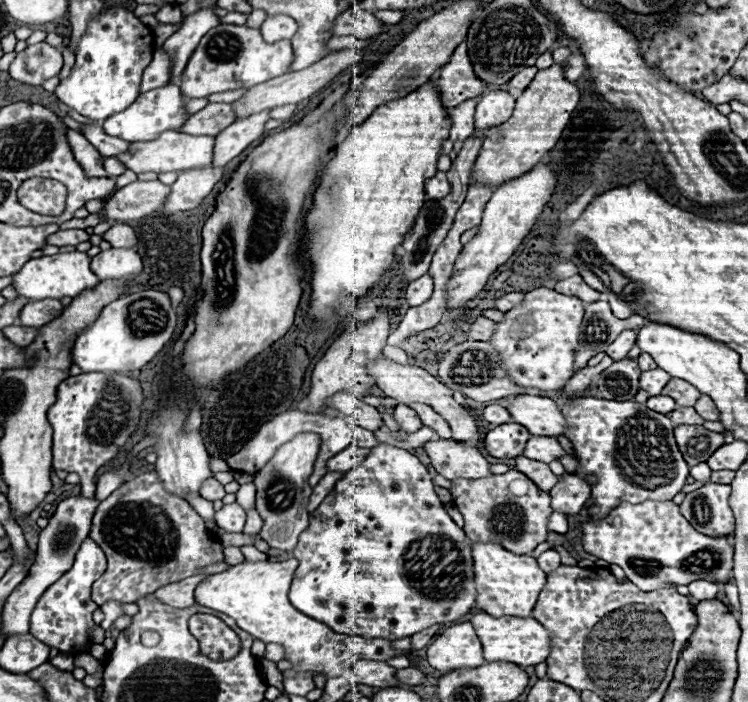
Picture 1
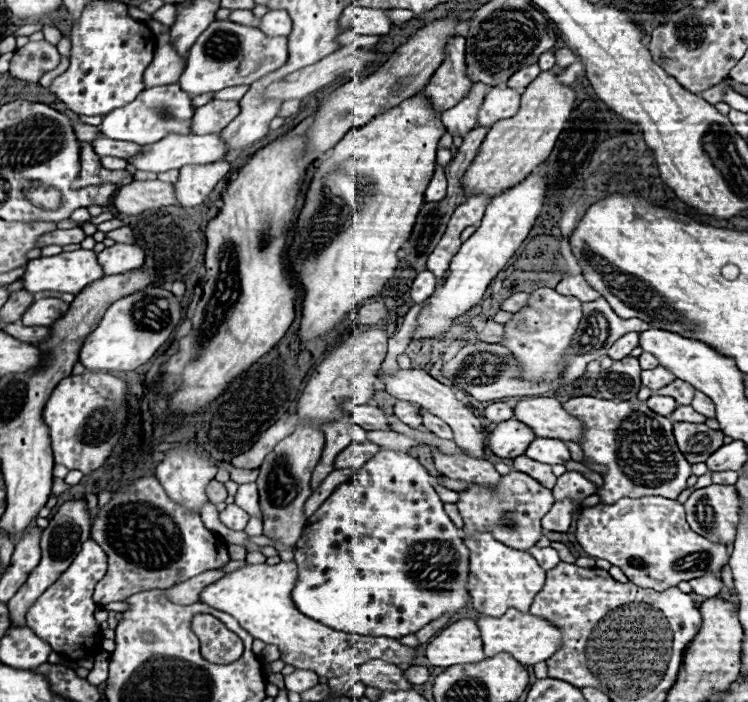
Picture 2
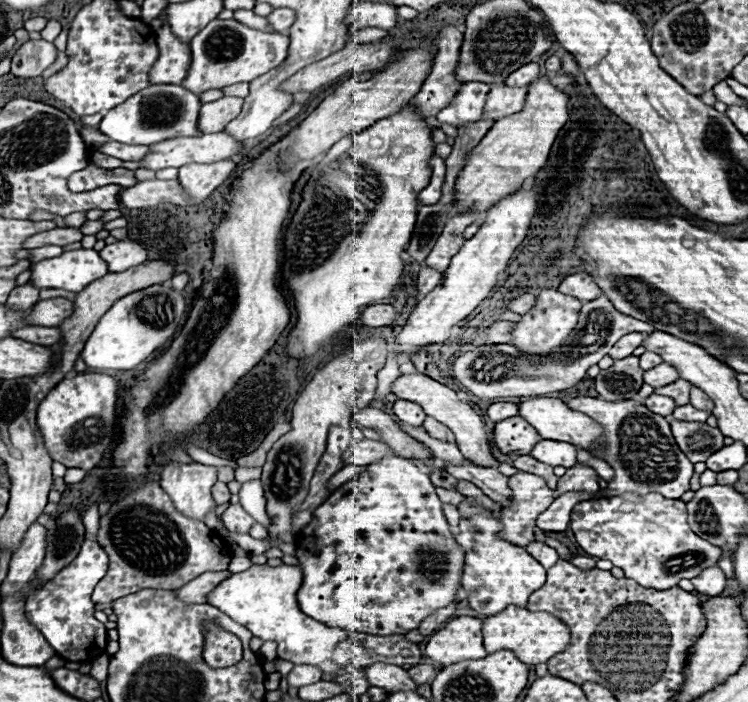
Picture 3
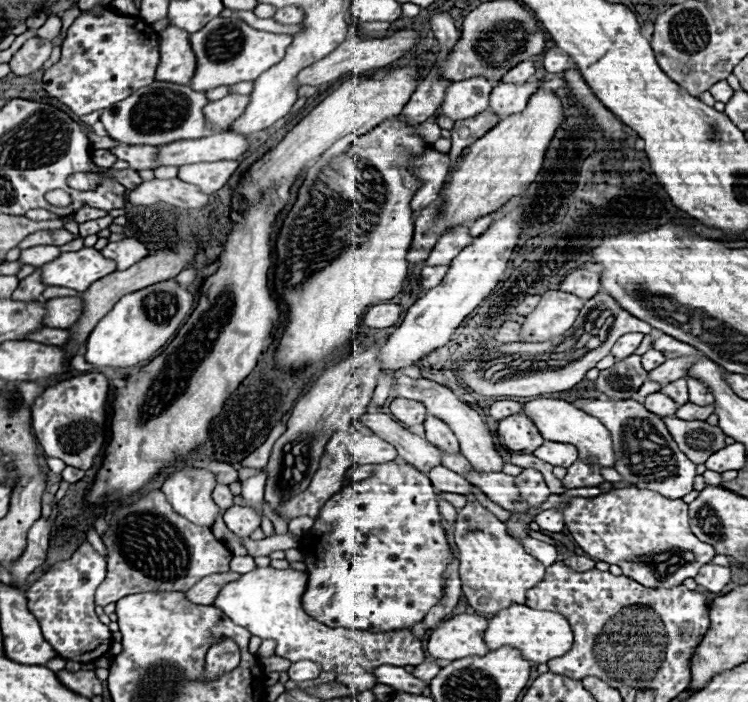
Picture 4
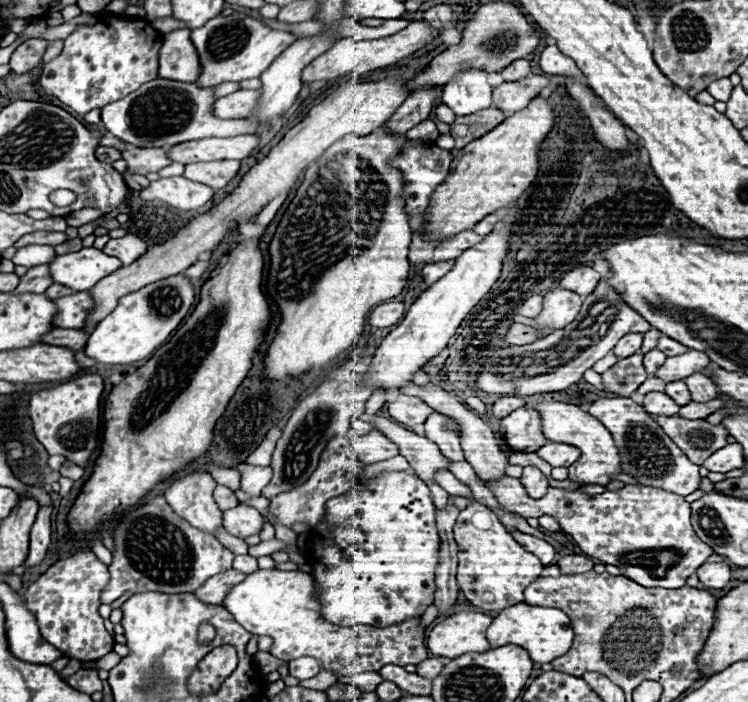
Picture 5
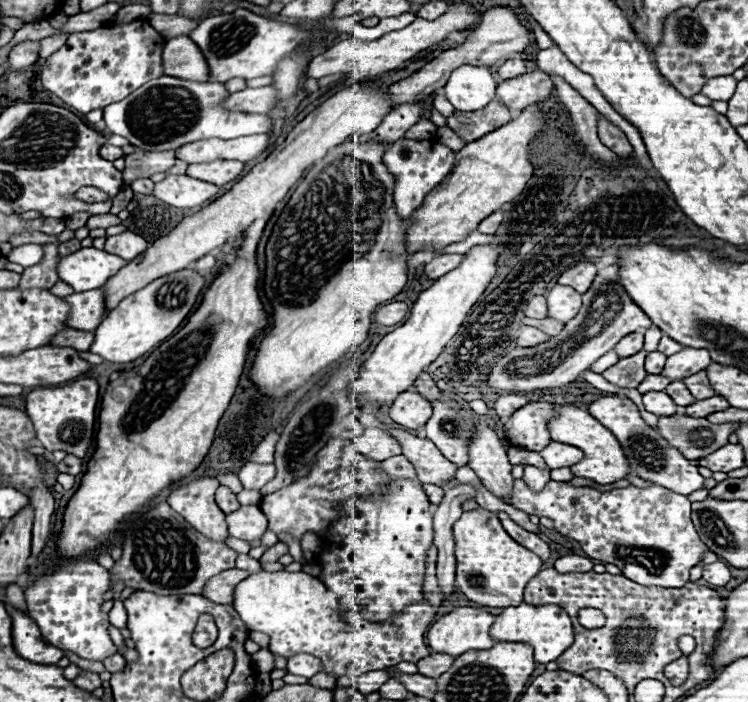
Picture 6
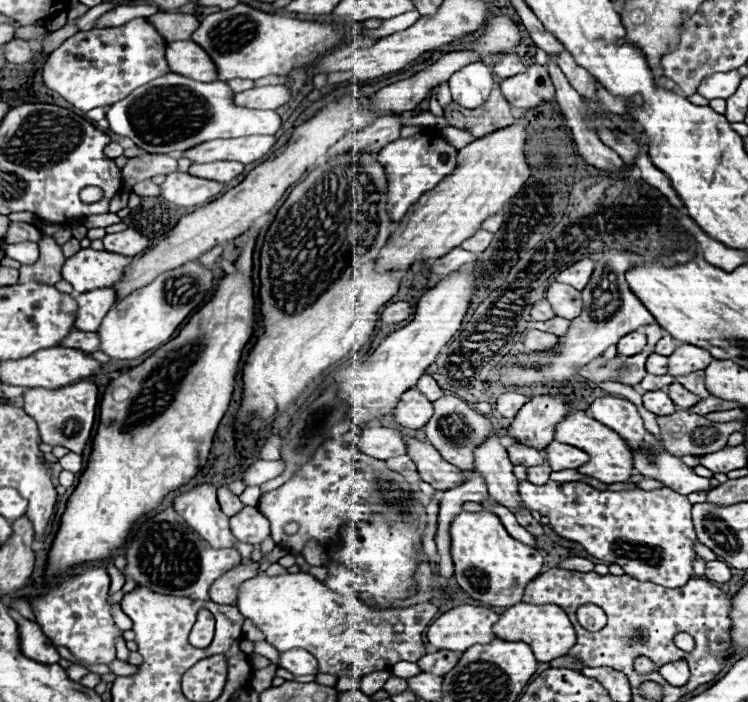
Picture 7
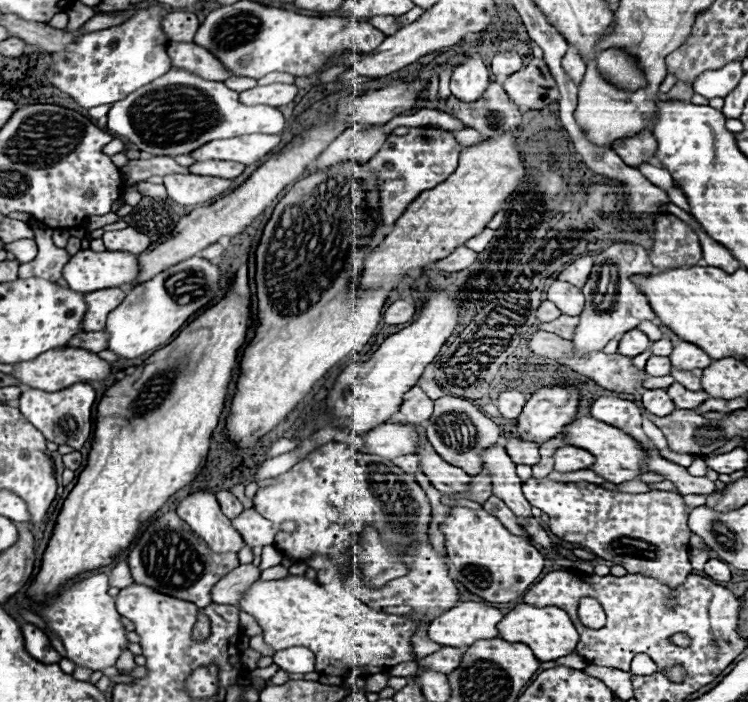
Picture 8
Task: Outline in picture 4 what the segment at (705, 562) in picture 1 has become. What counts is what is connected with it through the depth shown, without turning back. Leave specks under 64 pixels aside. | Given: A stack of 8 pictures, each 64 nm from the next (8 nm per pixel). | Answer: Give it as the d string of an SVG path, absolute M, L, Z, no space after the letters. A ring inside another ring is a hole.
M622 488L596 498L574 498L570 504L562 506L564 524L578 542L578 546L592 558L616 564L622 568L624 576L640 582L646 588L674 588L680 586L686 578L694 578L702 564L710 564L716 556L716 550L706 542L700 542L688 524L688 504L680 498L664 498L652 490Z

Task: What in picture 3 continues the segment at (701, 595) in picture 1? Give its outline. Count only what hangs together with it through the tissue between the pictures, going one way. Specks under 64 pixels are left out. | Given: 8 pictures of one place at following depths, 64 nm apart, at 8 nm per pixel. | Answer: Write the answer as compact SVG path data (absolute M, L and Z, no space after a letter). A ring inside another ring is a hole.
M712 566L712 568L704 570L700 576L692 578L692 584L694 584L694 590L700 594L718 596L726 586L726 578L718 566Z

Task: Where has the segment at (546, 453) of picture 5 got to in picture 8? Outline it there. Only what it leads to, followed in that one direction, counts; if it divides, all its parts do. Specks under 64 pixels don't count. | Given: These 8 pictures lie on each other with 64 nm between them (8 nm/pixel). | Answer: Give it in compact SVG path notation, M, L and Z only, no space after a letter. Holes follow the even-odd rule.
M560 446L554 452L554 470L558 472L576 472L594 464L590 452L576 446Z

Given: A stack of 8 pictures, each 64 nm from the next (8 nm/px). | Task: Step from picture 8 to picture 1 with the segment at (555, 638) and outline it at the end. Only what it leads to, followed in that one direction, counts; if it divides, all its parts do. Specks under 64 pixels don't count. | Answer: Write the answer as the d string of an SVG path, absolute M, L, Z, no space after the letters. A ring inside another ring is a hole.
M478 612L474 614L474 618L470 620L476 636L482 642L484 648L484 658L486 662L514 662L518 666L536 666L540 662L544 662L550 654L550 636L548 630L534 618L514 618L514 616L502 616L502 618L494 618L486 612Z

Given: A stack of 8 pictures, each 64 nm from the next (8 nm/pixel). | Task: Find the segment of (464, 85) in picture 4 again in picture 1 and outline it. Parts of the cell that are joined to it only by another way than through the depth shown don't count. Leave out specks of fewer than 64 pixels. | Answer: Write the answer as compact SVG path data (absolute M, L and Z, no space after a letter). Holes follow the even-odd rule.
M472 98L468 102L462 102L460 106L450 110L452 128L450 128L450 140L452 142L464 142L474 134L474 106L478 98Z

